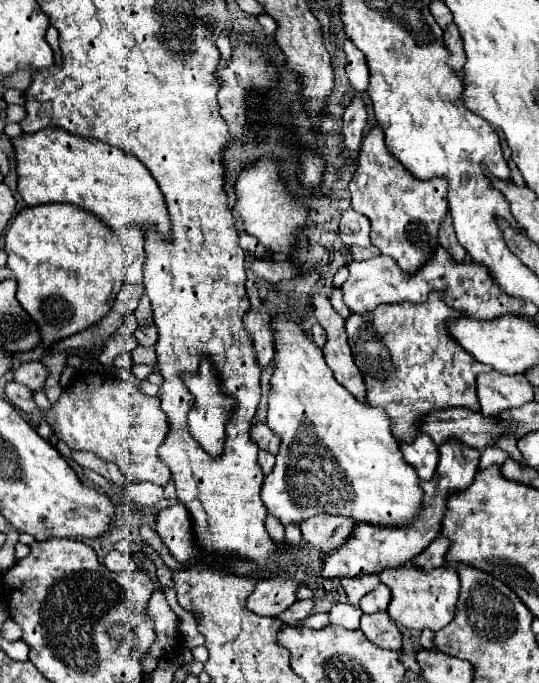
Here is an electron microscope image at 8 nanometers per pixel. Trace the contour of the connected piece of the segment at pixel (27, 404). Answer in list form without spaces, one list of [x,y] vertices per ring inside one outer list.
[[[11,381],[11,383],[7,383],[7,387],[5,387],[5,395],[7,395],[7,399],[15,405],[15,407],[19,407],[23,413],[33,413],[35,411],[35,401],[33,401],[33,393],[25,387],[25,385],[19,385],[19,383],[15,383],[15,381]]]

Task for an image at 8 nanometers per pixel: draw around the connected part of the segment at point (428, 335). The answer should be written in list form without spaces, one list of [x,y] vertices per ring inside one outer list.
[[[441,291],[429,293],[429,299],[425,303],[399,303],[399,305],[379,305],[373,311],[359,315],[351,313],[347,319],[347,335],[349,345],[353,351],[353,359],[357,367],[363,373],[365,387],[367,387],[367,403],[369,405],[381,405],[387,415],[391,417],[393,435],[399,435],[401,431],[415,431],[417,433],[417,419],[421,415],[427,415],[433,409],[445,409],[445,407],[467,407],[471,411],[479,411],[477,393],[475,393],[475,377],[481,371],[491,371],[491,367],[483,367],[477,363],[447,331],[447,319],[461,317],[461,311],[451,309]]]

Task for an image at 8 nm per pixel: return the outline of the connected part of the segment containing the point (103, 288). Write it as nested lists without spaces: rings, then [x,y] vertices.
[[[45,203],[21,209],[5,233],[5,251],[9,255],[7,267],[17,279],[17,299],[21,307],[35,319],[43,335],[43,343],[71,337],[79,331],[99,323],[113,307],[113,287],[123,287],[125,251],[121,239],[113,229],[103,225],[99,217],[75,205]]]

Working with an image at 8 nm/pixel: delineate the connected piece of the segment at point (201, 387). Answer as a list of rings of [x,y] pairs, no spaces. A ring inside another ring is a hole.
[[[207,357],[201,359],[199,369],[195,373],[191,373],[191,375],[183,373],[181,379],[187,385],[187,389],[191,391],[191,395],[195,397],[195,405],[191,407],[191,411],[187,415],[189,433],[201,445],[201,449],[205,453],[209,453],[211,457],[217,457],[217,455],[223,453],[223,447],[225,447],[225,425],[231,419],[233,411],[237,409],[237,403],[235,403],[235,399],[231,399],[229,395],[225,395],[221,391],[221,383],[219,383],[217,371],[215,371],[213,363]]]

